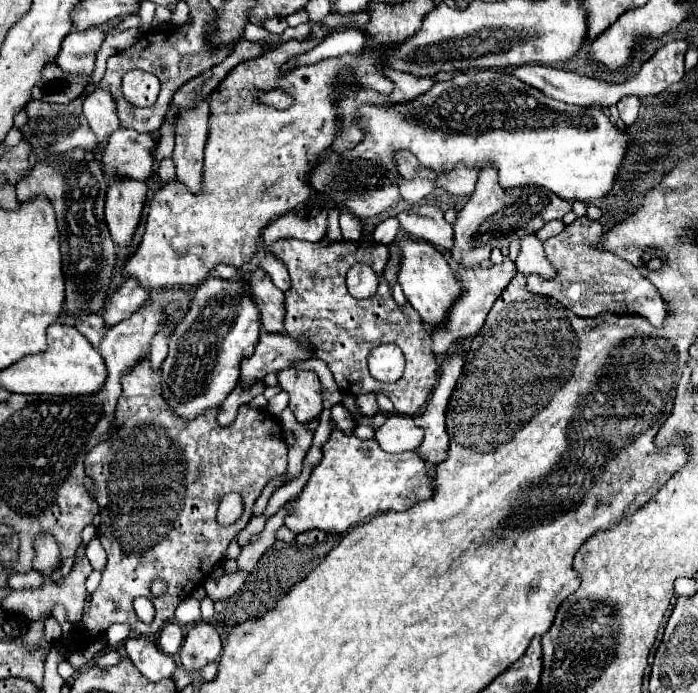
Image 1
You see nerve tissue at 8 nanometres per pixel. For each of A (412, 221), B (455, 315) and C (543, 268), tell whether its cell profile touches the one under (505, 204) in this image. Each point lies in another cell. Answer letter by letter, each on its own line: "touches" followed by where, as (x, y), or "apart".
A: touches (453, 238)
B: touches (468, 268)
C: touches (527, 234)

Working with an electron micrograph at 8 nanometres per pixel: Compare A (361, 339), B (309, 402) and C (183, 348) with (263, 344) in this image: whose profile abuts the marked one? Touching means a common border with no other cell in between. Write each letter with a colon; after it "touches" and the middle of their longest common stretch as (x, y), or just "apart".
A: touches (301, 339)
B: touches (285, 368)
C: touches (247, 356)

